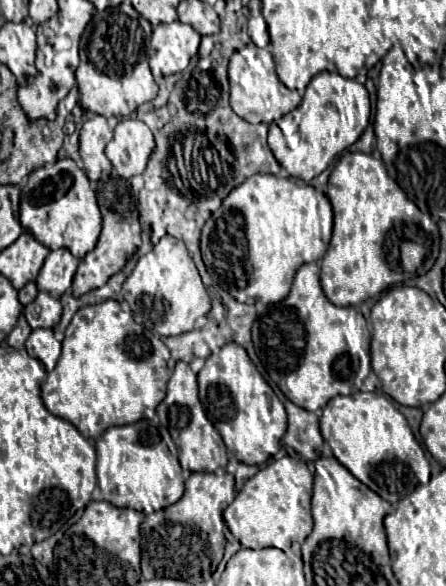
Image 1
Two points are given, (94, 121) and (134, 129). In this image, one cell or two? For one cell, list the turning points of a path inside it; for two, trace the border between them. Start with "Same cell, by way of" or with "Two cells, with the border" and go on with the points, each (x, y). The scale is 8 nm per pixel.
Two cells, with the border (110, 177), (112, 164), (107, 156), (105, 156), (105, 146), (113, 138), (114, 130)

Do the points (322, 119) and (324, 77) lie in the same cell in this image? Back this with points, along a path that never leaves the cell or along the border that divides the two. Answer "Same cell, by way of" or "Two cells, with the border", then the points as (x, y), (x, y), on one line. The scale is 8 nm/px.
Same cell, by way of (317, 118), (322, 101)

